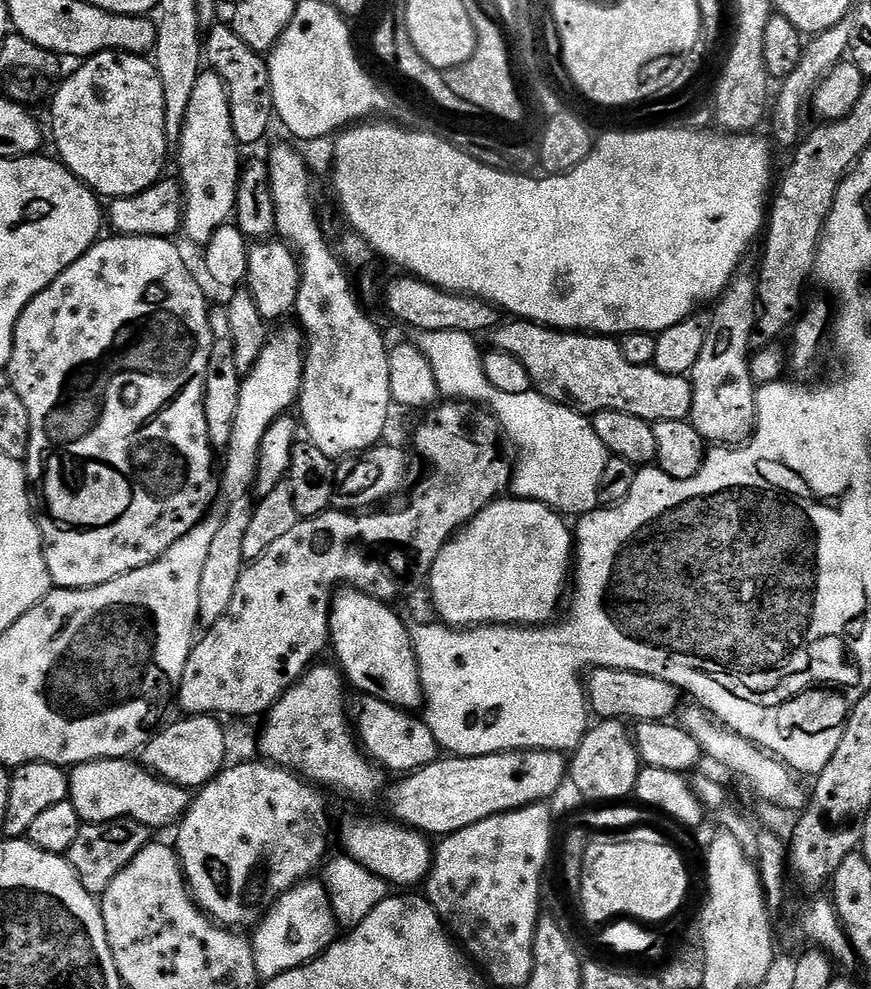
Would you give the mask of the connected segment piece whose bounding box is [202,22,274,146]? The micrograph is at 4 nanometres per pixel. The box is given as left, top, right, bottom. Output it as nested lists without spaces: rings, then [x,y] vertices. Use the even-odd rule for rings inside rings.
[[[217,22],[207,29],[202,40],[202,56],[207,67],[222,78],[230,98],[230,122],[234,122],[234,138],[242,146],[256,144],[274,124],[272,87],[267,59],[256,52],[227,23]]]

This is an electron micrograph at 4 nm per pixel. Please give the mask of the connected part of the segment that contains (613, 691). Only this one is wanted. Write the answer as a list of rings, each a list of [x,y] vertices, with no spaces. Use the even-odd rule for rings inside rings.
[[[593,668],[584,680],[584,690],[593,717],[600,720],[619,720],[621,722],[641,720],[667,721],[681,707],[682,693],[670,682],[653,676],[643,676],[641,672],[627,672],[617,668]]]

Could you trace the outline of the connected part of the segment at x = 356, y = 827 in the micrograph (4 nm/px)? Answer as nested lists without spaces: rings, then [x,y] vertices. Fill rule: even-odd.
[[[348,820],[340,828],[340,844],[343,855],[360,863],[368,871],[389,885],[420,884],[428,879],[428,871],[432,869],[433,845],[429,837],[415,828],[407,828],[405,824],[385,820]]]

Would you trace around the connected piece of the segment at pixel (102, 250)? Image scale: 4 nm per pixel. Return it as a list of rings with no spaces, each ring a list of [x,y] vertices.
[[[122,236],[101,238],[78,262],[58,274],[22,310],[12,339],[12,353],[6,369],[9,385],[22,398],[30,413],[30,450],[26,461],[28,483],[40,491],[44,504],[33,503],[32,514],[42,538],[46,570],[57,588],[93,588],[102,586],[127,572],[138,570],[157,560],[208,515],[218,496],[218,468],[212,465],[214,449],[206,428],[204,387],[206,366],[210,366],[212,331],[208,321],[210,301],[204,297],[198,281],[192,277],[184,256],[163,236]]]

